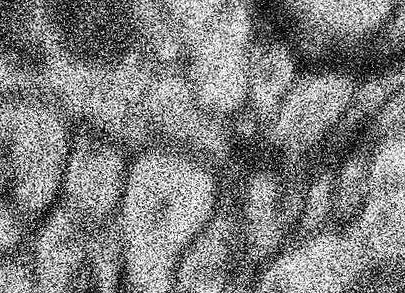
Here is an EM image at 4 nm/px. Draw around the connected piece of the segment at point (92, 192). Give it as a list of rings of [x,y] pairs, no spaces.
[[[95,131],[75,133],[71,138],[71,145],[67,149],[67,162],[63,172],[64,198],[68,197],[70,204],[84,218],[107,217],[116,212],[122,199],[123,184],[126,181],[128,158],[124,150],[115,142]]]

